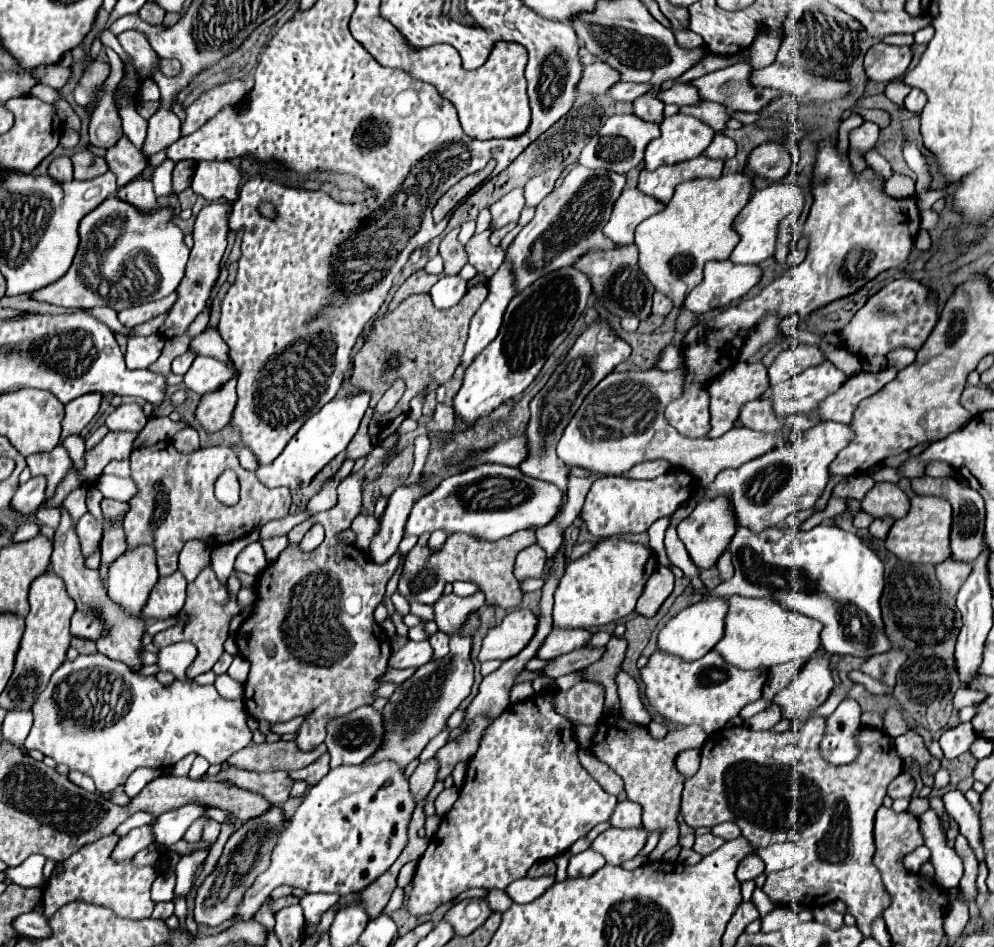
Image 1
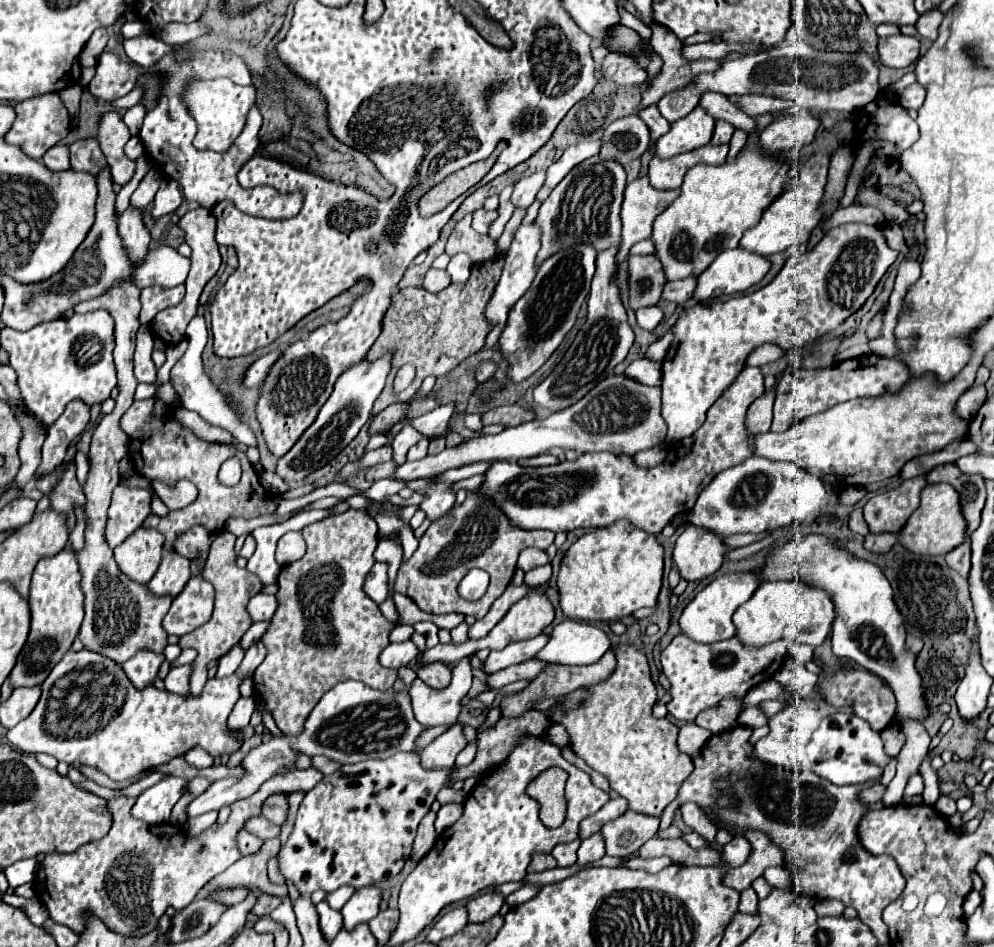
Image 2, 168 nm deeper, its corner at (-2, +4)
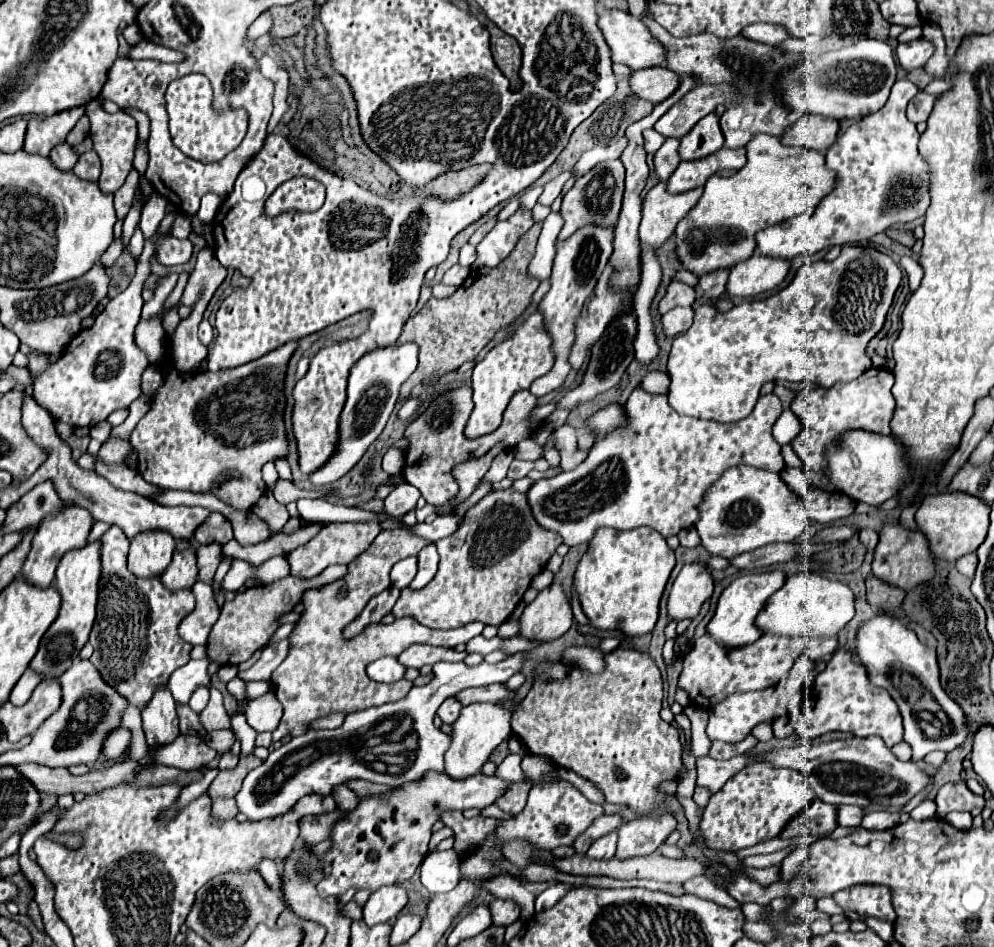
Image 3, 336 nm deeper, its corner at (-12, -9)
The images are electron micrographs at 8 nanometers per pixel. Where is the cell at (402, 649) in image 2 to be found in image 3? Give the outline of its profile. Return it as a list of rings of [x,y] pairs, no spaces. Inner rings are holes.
[[[382,657],[368,665],[368,677],[376,679],[380,683],[394,683],[404,677],[406,667],[396,657]]]

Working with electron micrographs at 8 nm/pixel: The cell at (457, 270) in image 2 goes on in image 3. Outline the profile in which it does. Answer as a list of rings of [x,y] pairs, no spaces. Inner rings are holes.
[[[466,243],[466,245],[460,249],[460,261],[458,261],[458,263],[460,263],[462,267],[472,267],[474,261],[476,261],[476,249]]]

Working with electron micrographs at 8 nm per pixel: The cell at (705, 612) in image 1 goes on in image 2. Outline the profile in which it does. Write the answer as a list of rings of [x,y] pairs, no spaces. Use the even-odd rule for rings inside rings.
[[[732,572],[714,578],[702,592],[696,594],[696,598],[682,612],[680,616],[682,632],[702,644],[712,644],[718,640],[732,638],[736,634],[736,626],[732,624],[732,614],[740,604],[744,604],[756,592],[758,586],[760,586],[758,572]]]

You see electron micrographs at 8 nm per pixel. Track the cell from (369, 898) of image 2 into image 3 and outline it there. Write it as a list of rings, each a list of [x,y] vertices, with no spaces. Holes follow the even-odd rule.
[[[382,887],[370,895],[366,901],[362,913],[364,921],[368,927],[374,927],[378,923],[388,923],[392,921],[400,909],[408,903],[408,893],[402,887]]]

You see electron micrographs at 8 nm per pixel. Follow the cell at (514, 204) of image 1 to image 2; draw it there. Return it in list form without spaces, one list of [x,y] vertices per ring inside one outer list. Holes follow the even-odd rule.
[[[536,172],[536,174],[530,174],[530,176],[522,178],[522,180],[516,184],[514,194],[512,194],[514,206],[516,206],[516,208],[528,208],[528,206],[534,202],[538,190],[542,188],[544,180],[546,180],[546,172]]]

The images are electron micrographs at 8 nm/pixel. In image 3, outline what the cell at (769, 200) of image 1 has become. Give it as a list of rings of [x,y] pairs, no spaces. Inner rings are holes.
[[[896,81],[880,111],[866,115],[848,127],[826,153],[826,167],[836,173],[836,187],[820,201],[812,215],[802,213],[760,231],[756,235],[760,255],[794,259],[838,243],[860,243],[892,225],[918,219],[926,213],[930,205],[930,171],[916,149],[916,125],[906,117],[906,105],[916,93],[918,87],[912,81]]]

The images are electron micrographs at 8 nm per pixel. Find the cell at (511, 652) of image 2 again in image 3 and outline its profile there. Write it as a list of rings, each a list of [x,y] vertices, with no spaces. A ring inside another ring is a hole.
[[[518,651],[496,665],[484,661],[478,667],[438,661],[434,663],[434,679],[424,687],[412,687],[404,699],[348,713],[338,729],[308,731],[290,739],[282,747],[270,751],[268,759],[246,775],[242,789],[234,797],[238,811],[248,819],[276,817],[286,813],[300,797],[308,793],[328,795],[334,785],[342,785],[348,779],[366,779],[398,787],[420,779],[426,771],[442,773],[450,737],[432,723],[442,701],[468,687],[506,683],[512,675],[520,673],[526,655],[528,651]]]

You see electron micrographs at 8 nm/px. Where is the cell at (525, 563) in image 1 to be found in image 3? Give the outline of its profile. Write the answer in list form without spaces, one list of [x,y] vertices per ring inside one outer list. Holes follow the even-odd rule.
[[[544,569],[544,571],[540,571],[540,575],[536,575],[536,579],[532,579],[532,587],[538,589],[538,591],[542,591],[542,589],[546,589],[552,581],[554,581],[554,573],[548,571],[548,569]]]

